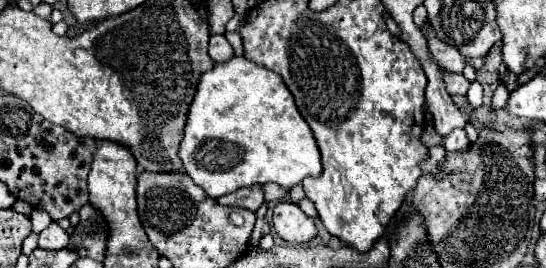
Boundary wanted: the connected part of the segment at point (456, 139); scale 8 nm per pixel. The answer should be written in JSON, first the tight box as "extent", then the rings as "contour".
{"extent":[444,129,468,151],"contour":[[[454,129],[448,137],[444,137],[444,147],[448,151],[466,151],[468,149],[468,137],[464,129]]]}

